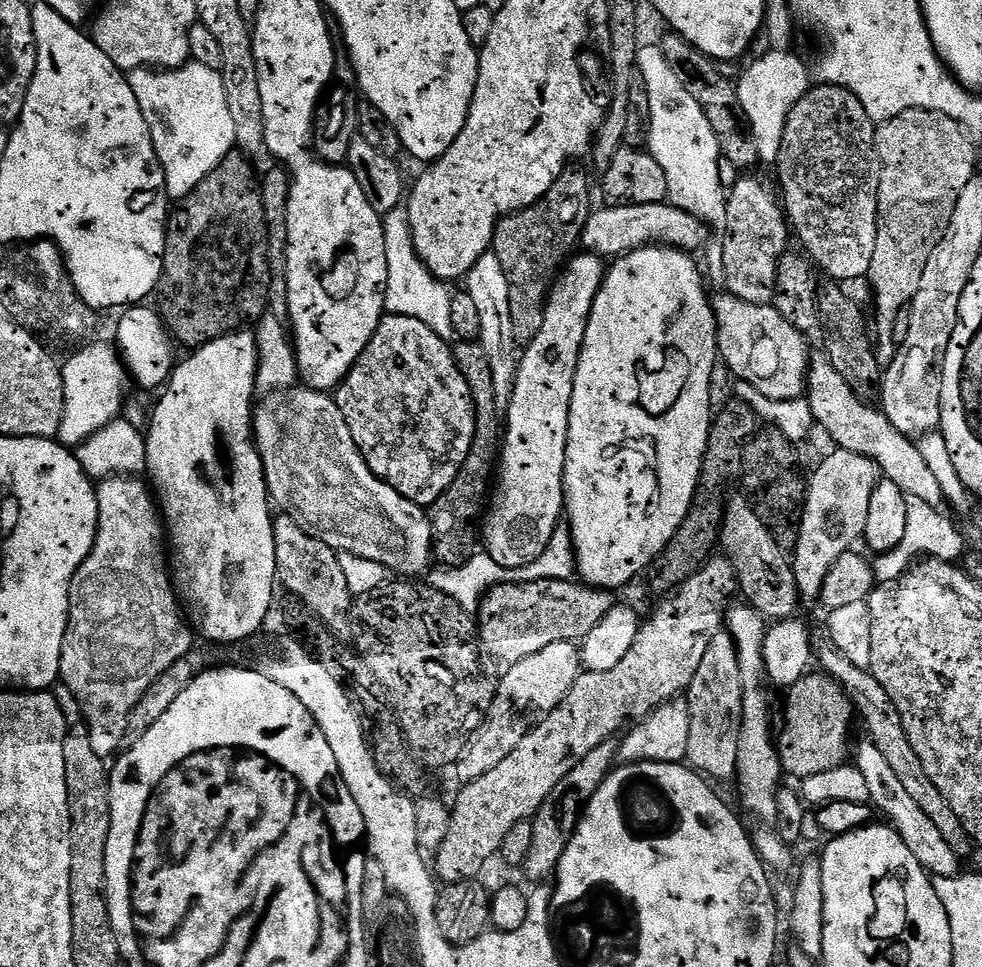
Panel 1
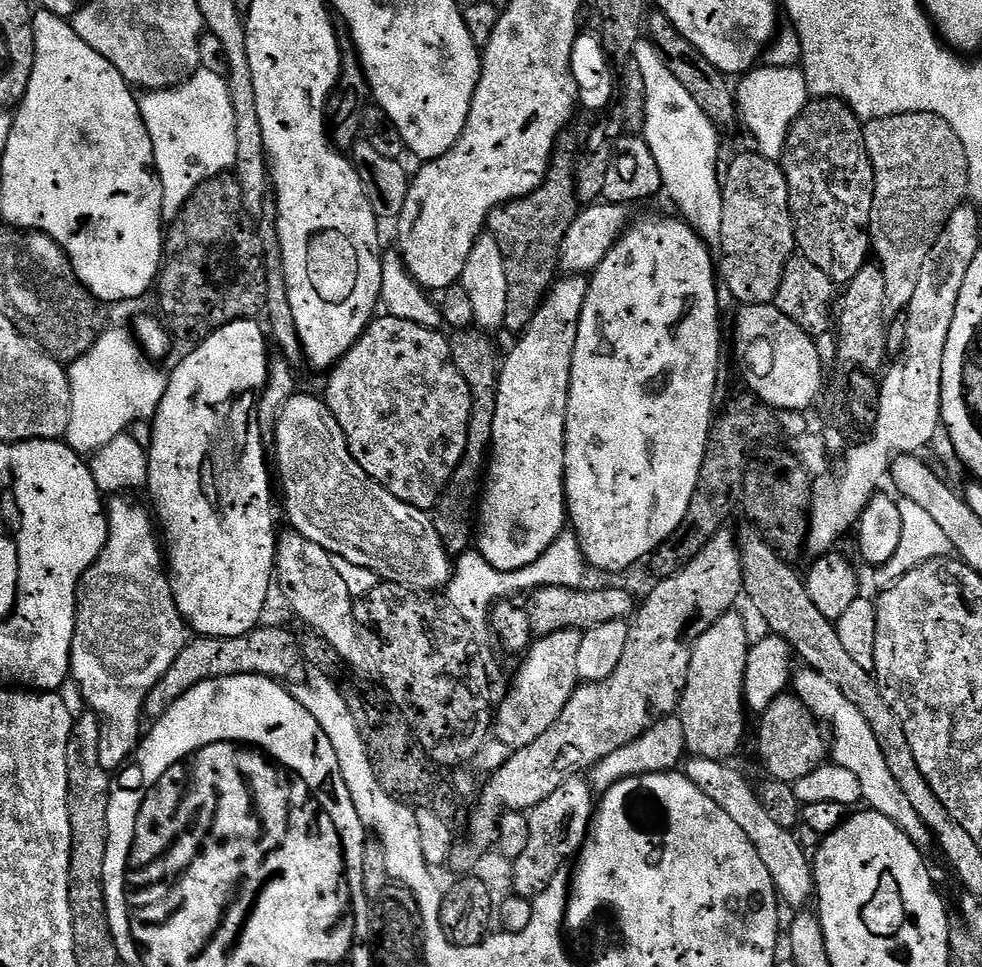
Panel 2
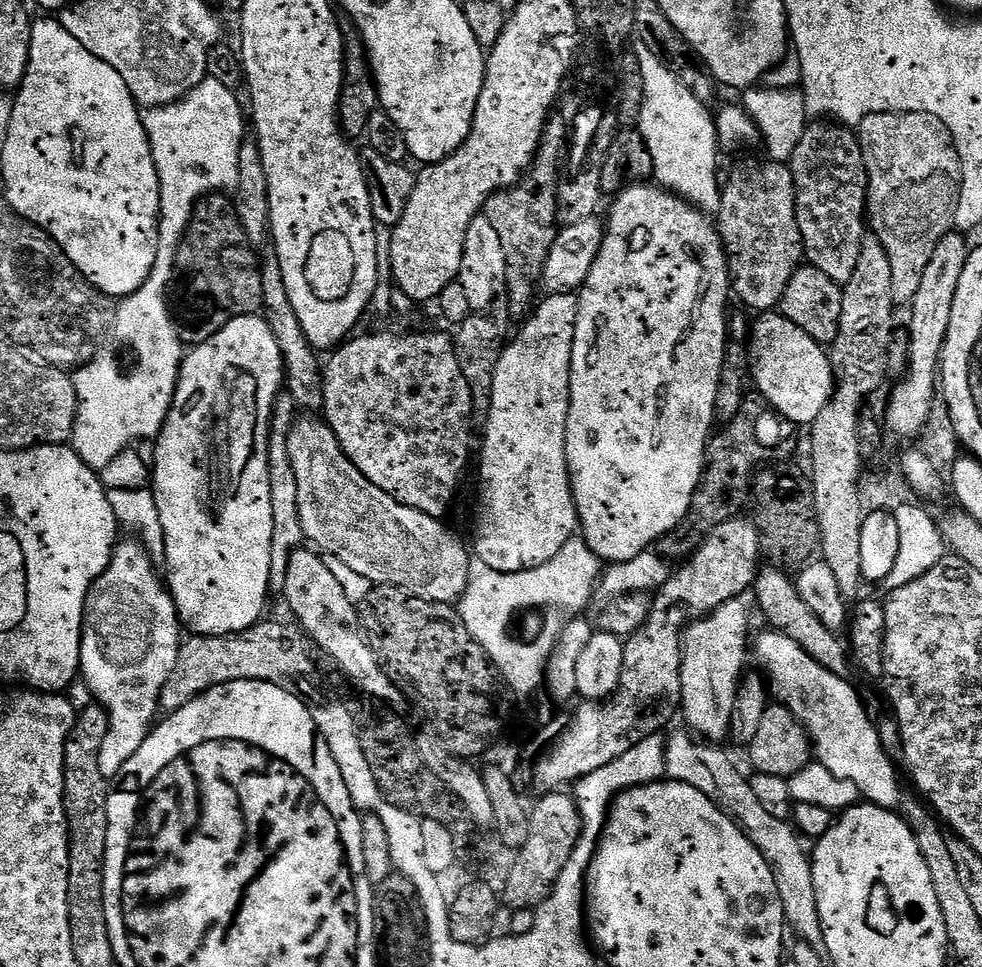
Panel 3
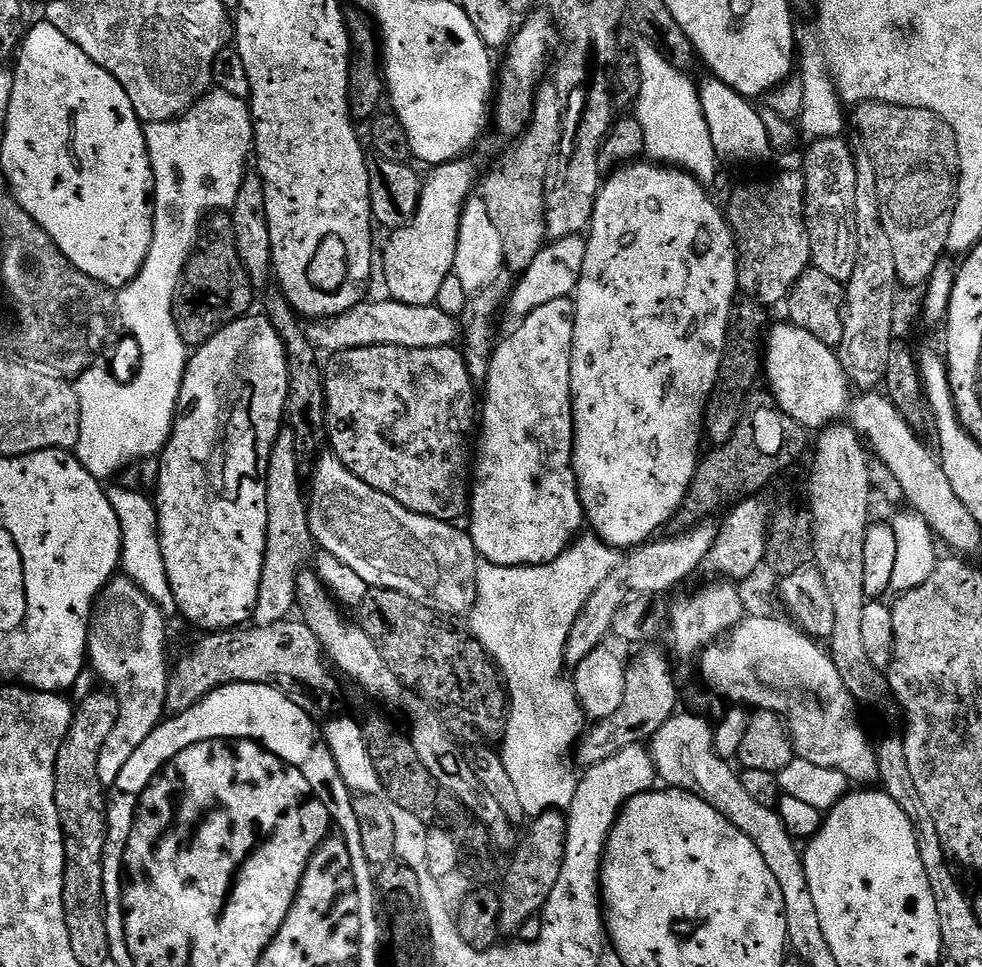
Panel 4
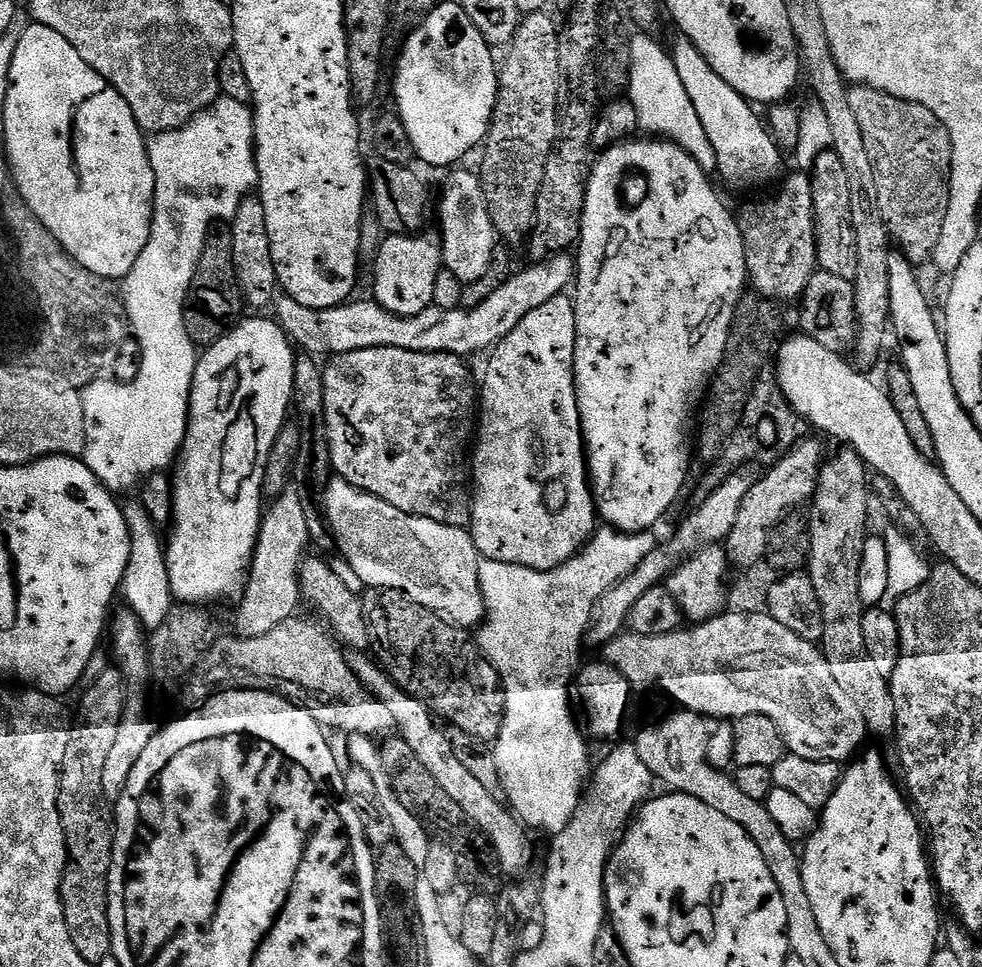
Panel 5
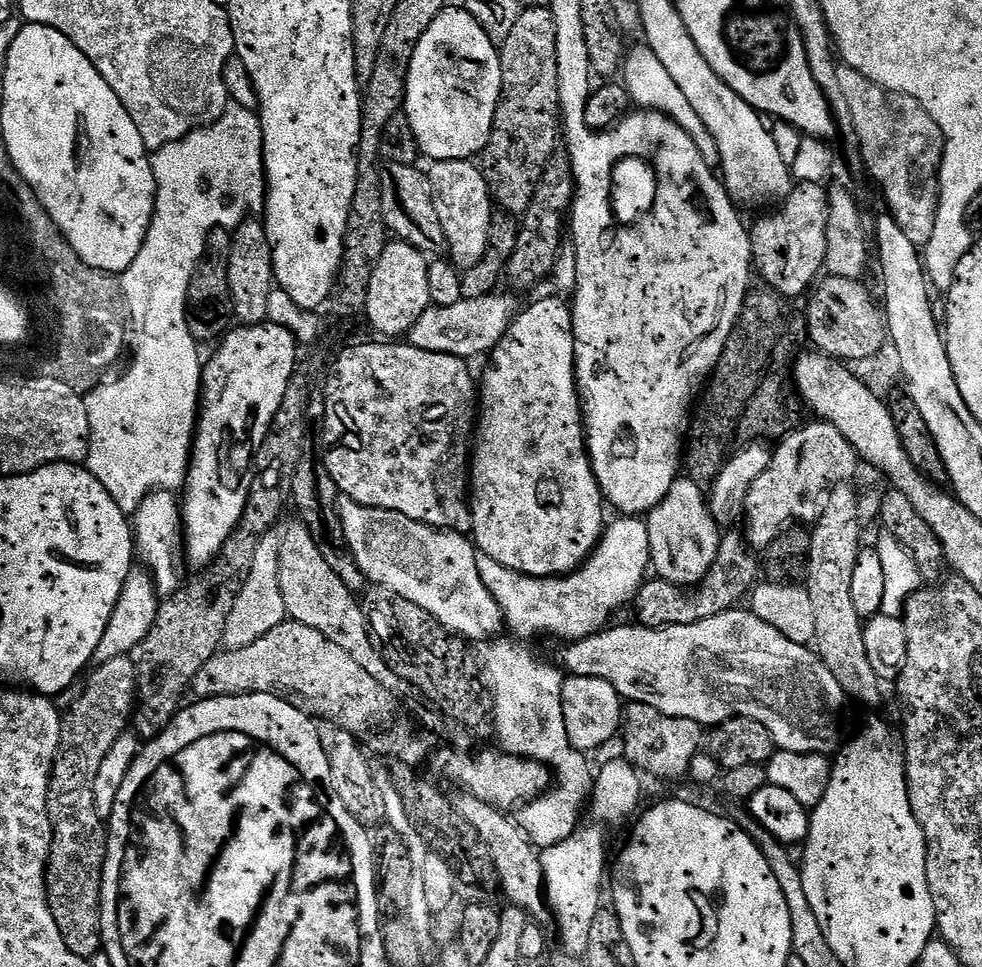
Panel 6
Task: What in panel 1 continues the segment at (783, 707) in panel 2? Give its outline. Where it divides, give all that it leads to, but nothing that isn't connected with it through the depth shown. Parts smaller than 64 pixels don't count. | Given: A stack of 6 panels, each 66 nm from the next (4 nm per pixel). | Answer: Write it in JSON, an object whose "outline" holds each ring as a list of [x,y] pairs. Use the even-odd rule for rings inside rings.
{"outline":[[[809,674],[804,676],[793,685],[791,688],[787,689],[786,695],[788,696],[784,700],[784,725],[779,725],[778,728],[778,739],[776,740],[776,752],[780,756],[780,767],[782,769],[783,775],[785,777],[793,776],[796,779],[796,782],[803,782],[806,778],[814,778],[814,774],[826,774],[826,770],[834,770],[835,768],[843,768],[845,767],[847,758],[850,756],[850,744],[848,748],[848,731],[852,728],[852,720],[854,724],[854,709],[852,707],[852,703],[850,702],[850,698],[848,695],[844,693],[842,690],[842,686],[831,676],[827,674],[819,674],[820,676],[815,676],[815,674]]]}

